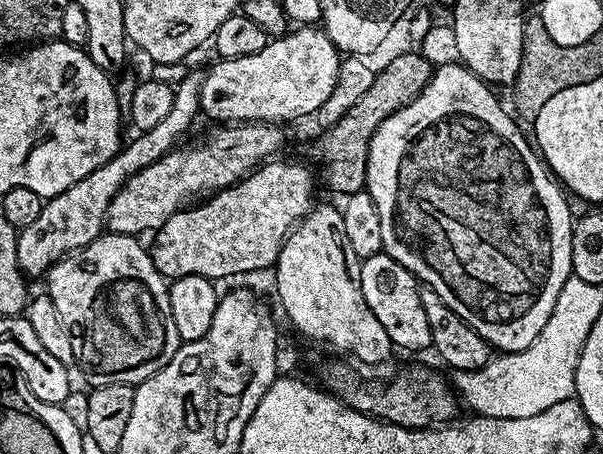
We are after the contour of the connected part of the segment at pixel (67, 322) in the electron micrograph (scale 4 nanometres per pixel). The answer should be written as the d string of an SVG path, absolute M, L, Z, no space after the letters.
M102 233L97 239L87 244L86 247L82 247L81 250L77 250L58 260L47 272L47 280L49 279L47 294L51 297L51 301L55 301L55 309L59 309L59 317L63 317L63 325L69 330L71 349L73 350L76 366L81 366L91 378L97 379L93 381L100 381L101 383L131 383L134 385L142 383L143 380L151 378L155 373L159 373L159 369L163 369L163 365L167 365L167 361L171 361L171 357L175 357L175 353L182 345L179 329L175 329L175 321L171 318L169 283L165 276L159 273L159 269L155 269L152 254L147 250L146 244L144 247L141 242L140 238L131 235Z

